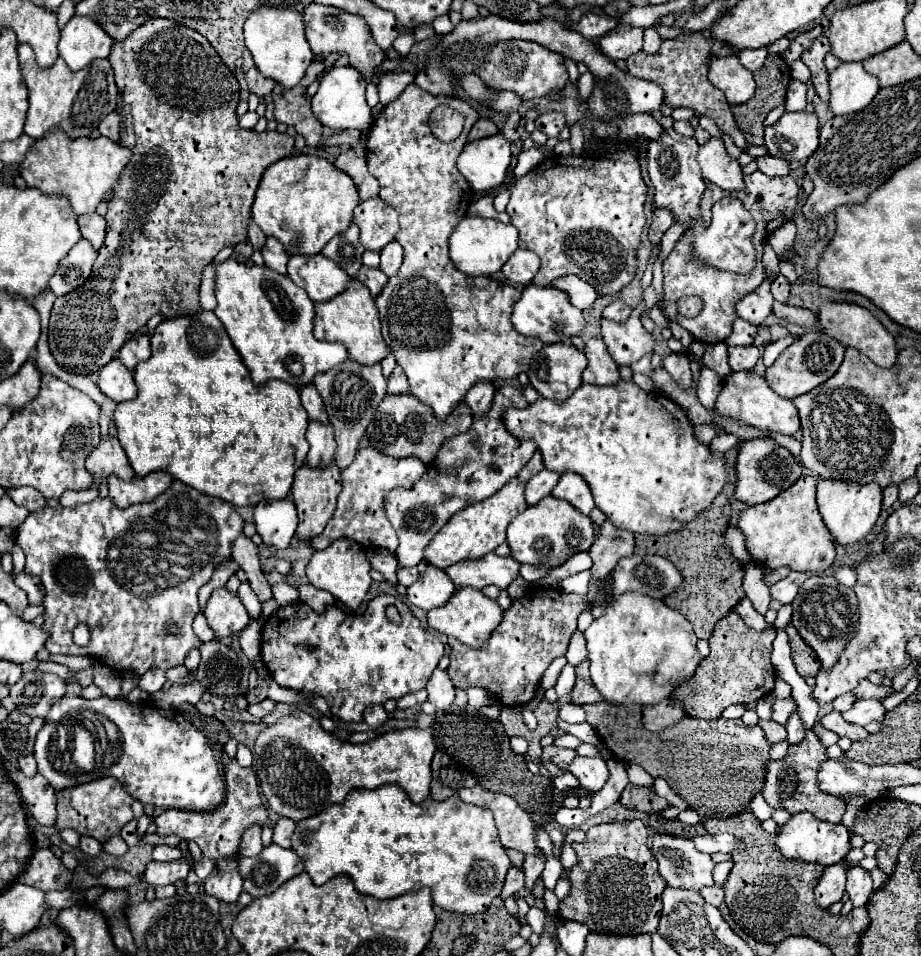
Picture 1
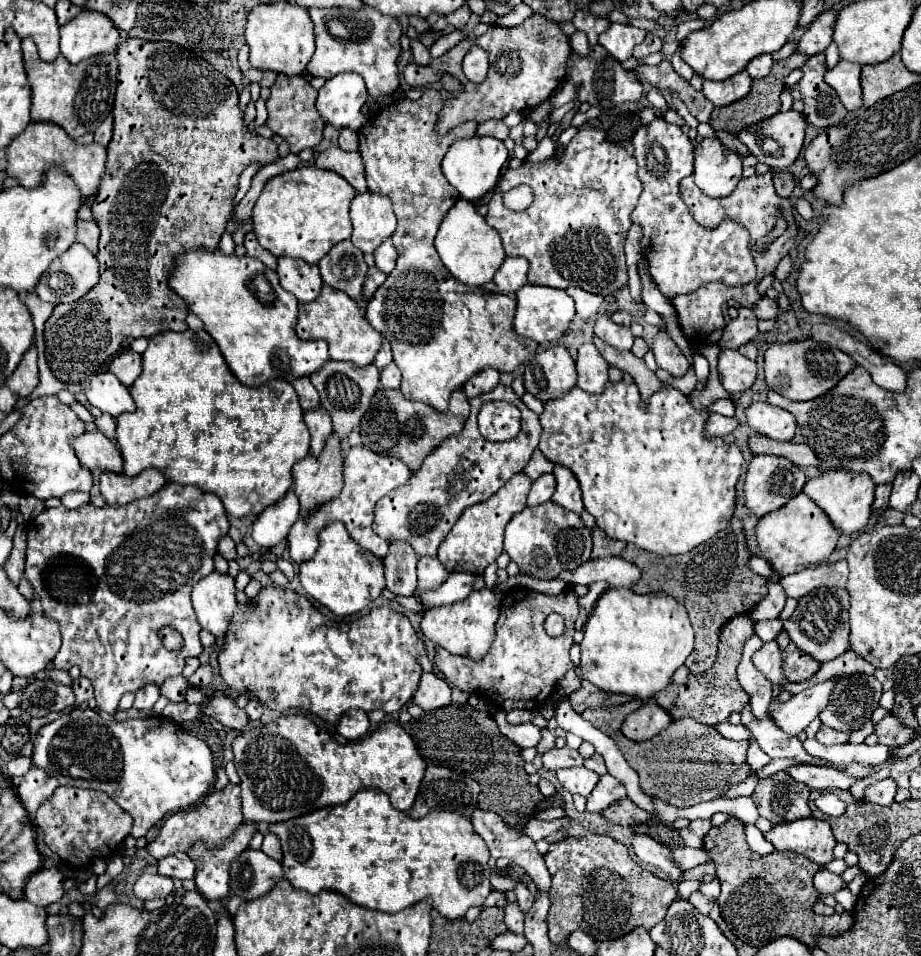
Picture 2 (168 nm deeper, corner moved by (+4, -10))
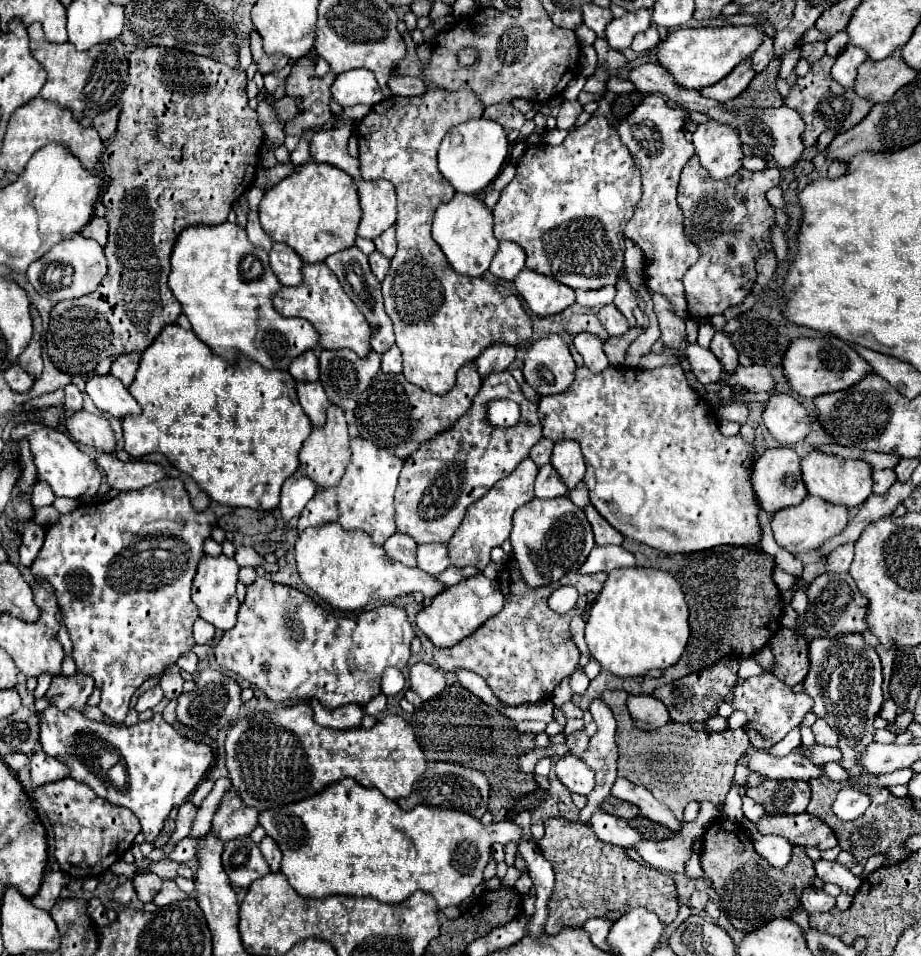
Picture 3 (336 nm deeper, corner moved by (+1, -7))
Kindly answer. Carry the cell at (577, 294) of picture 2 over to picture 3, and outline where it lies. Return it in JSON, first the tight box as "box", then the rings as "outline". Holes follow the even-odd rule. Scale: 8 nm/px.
{"box":[577,287,615,309],"outline":[[[601,287],[597,291],[581,291],[577,289],[577,303],[583,305],[585,309],[601,309],[607,303],[613,303],[615,297],[615,287]]]}

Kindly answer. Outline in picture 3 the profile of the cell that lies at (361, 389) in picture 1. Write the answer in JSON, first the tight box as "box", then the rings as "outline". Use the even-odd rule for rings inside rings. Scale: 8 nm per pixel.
{"box":[319,349,381,411],"outline":[[[323,349],[319,353],[319,369],[321,369],[321,383],[325,387],[325,393],[333,405],[343,407],[345,411],[351,411],[357,407],[357,397],[367,389],[371,379],[377,375],[381,365],[381,355],[371,351],[367,357],[355,355],[351,349]]]}

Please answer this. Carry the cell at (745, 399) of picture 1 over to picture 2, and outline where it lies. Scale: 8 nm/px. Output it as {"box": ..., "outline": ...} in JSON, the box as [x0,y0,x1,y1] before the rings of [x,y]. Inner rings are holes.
{"box":[746,402,796,442],"outline":[[[754,402],[746,410],[746,424],[768,438],[788,442],[796,434],[796,420],[784,408],[772,406],[768,402]]]}

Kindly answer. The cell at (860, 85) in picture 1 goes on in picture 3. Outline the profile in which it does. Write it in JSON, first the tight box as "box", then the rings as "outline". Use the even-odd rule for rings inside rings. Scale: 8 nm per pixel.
{"box":[831,45,867,87],"outline":[[[847,45],[843,49],[843,53],[837,57],[835,65],[831,67],[831,77],[843,85],[843,87],[853,87],[855,83],[855,75],[857,75],[857,67],[867,59],[867,53],[861,47],[855,45]]]}

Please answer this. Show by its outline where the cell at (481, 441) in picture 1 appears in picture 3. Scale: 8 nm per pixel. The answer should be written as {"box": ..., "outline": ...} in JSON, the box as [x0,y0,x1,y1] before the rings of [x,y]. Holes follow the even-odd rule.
{"box":[395,371,541,543],"outline":[[[499,371],[499,373],[487,375],[483,379],[483,385],[481,385],[479,393],[475,395],[469,411],[463,417],[459,417],[459,421],[455,421],[453,427],[439,433],[435,439],[427,439],[427,443],[421,443],[417,447],[415,455],[411,455],[411,459],[405,459],[401,475],[399,475],[397,493],[395,493],[397,531],[411,535],[417,543],[447,543],[453,537],[453,533],[457,531],[457,527],[461,525],[467,507],[471,503],[475,503],[477,499],[481,499],[499,479],[507,477],[529,455],[529,449],[539,439],[541,439],[541,423],[537,417],[537,405],[525,399],[525,395],[523,395],[521,387],[517,385],[517,381],[513,379],[513,375],[509,371]],[[495,399],[511,399],[521,407],[521,417],[515,427],[499,429],[499,427],[491,427],[487,423],[487,403],[491,403]]]}

